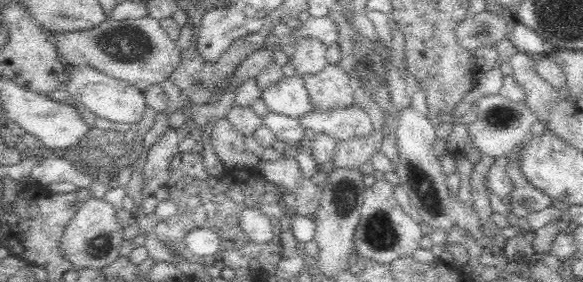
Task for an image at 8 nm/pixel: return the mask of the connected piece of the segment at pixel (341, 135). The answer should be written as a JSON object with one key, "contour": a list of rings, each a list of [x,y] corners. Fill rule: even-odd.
{"contour":[[[360,105],[335,109],[333,112],[311,111],[295,122],[301,123],[305,129],[328,135],[335,141],[363,138],[375,130],[367,112]]]}

